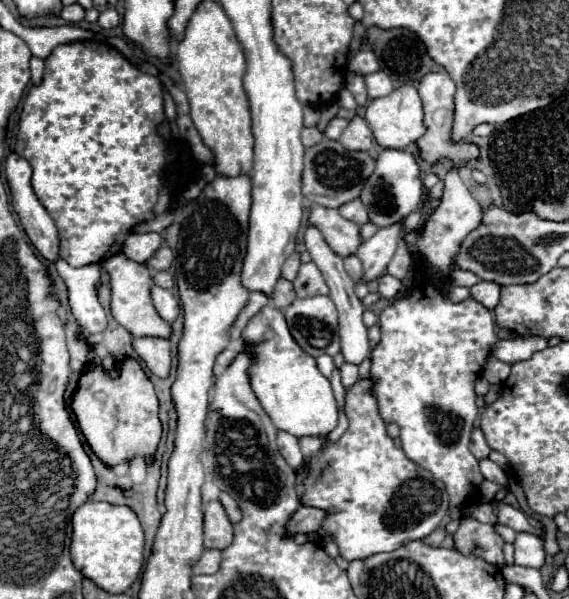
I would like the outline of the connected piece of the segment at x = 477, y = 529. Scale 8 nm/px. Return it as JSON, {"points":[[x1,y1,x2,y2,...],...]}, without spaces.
{"points":[[468,519,460,525,460,529,454,535,454,545,458,551,462,553,476,553,480,555,484,561,502,567,504,555,502,555,502,545,504,539,500,535,496,535,492,525,482,525,474,519]]}

